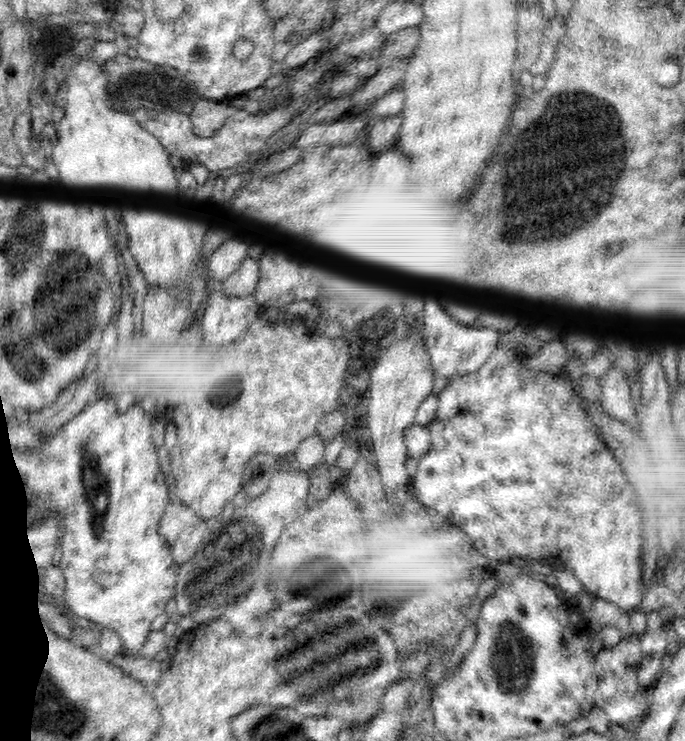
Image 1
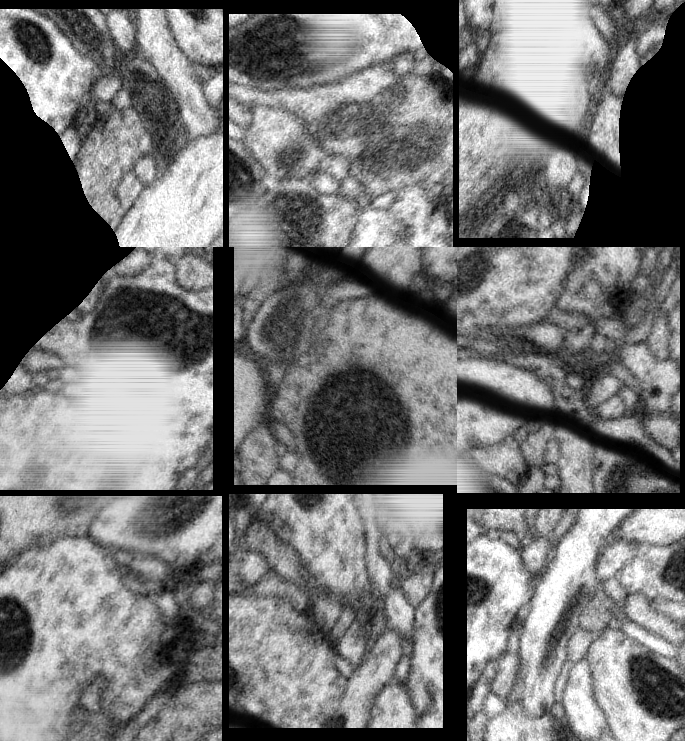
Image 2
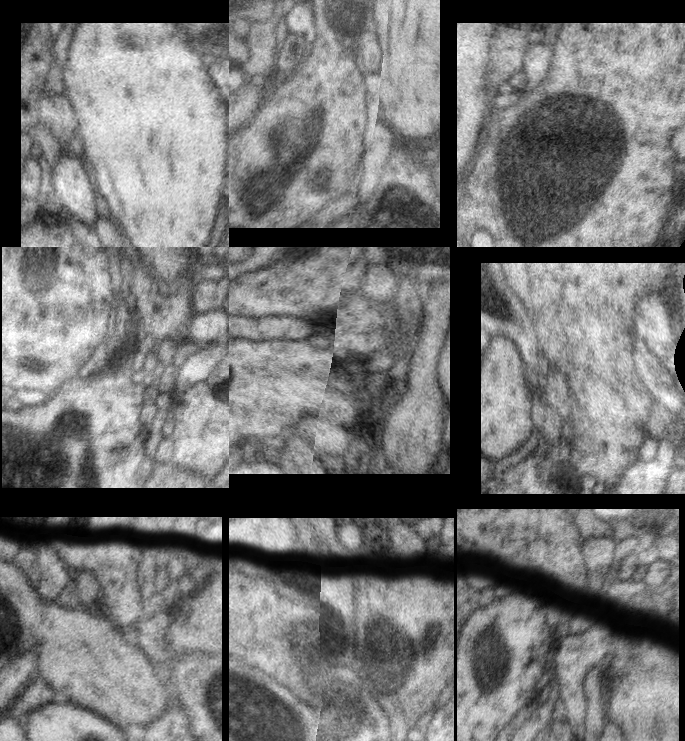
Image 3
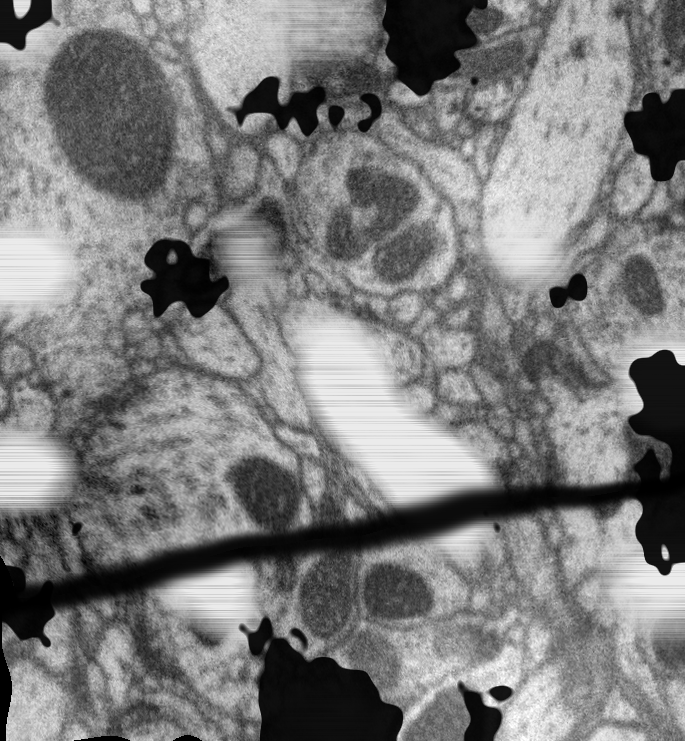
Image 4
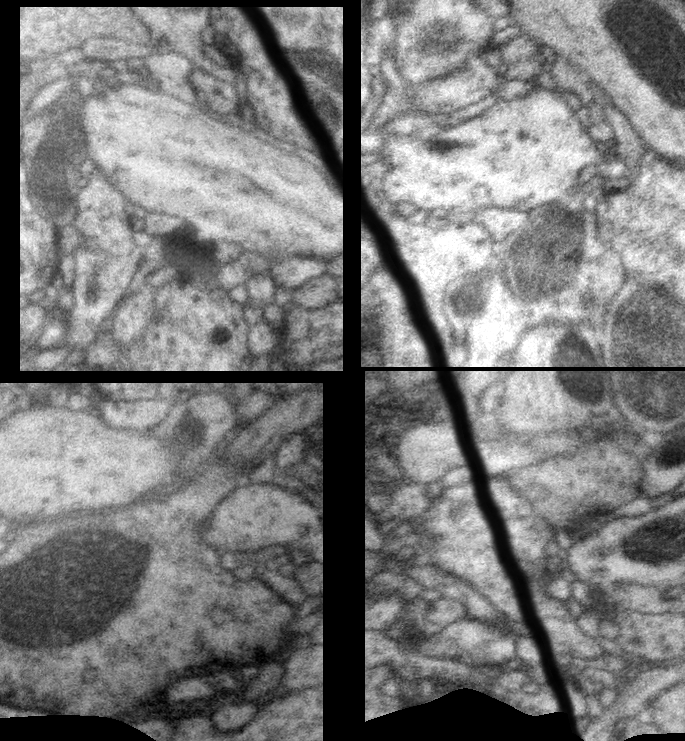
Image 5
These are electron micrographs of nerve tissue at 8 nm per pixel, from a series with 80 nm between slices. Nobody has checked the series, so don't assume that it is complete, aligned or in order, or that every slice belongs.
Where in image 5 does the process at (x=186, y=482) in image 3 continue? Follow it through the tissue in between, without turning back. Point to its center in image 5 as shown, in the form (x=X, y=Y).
(x=503, y=221)

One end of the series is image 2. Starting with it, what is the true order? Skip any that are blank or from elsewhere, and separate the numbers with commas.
2, 4, 3, 1, 5

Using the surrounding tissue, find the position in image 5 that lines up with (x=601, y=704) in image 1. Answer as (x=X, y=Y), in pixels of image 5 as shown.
(x=678, y=616)

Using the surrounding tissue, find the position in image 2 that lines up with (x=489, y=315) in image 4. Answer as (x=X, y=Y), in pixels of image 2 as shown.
(x=609, y=368)

